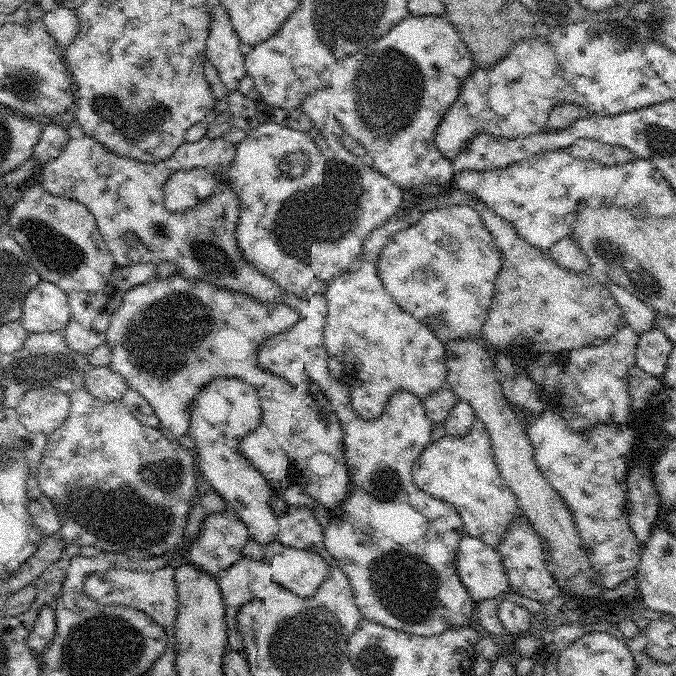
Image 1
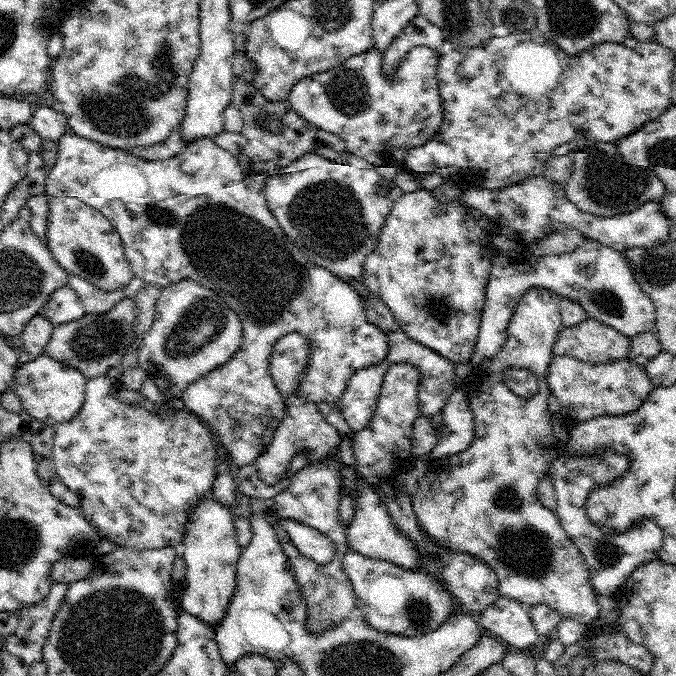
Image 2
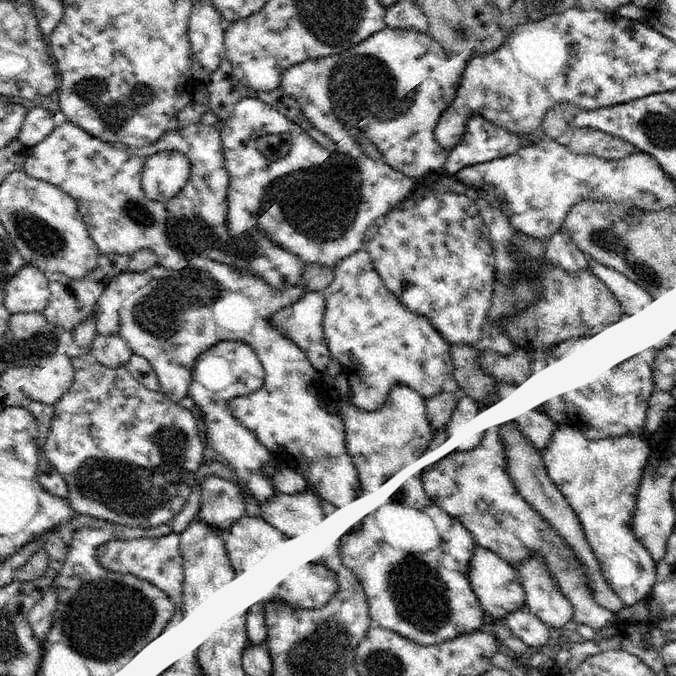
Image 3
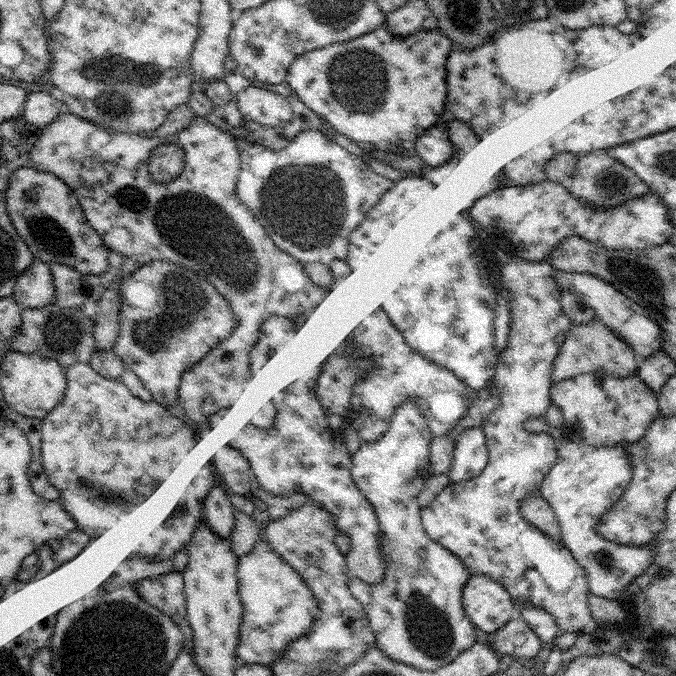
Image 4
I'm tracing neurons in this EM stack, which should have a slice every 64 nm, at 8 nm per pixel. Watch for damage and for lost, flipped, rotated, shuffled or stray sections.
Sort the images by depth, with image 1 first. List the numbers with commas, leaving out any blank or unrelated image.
1, 3, 4, 2

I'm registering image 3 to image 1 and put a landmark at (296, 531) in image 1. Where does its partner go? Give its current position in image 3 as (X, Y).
(297, 524)

